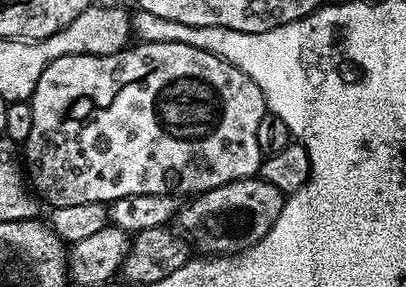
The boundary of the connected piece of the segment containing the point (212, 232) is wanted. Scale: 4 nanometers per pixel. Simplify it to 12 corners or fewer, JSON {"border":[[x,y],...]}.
{"border":[[259,177],[189,198],[178,231],[205,256],[270,233],[285,192]]}

